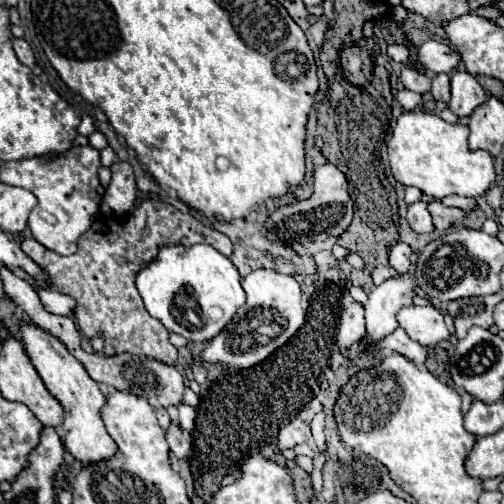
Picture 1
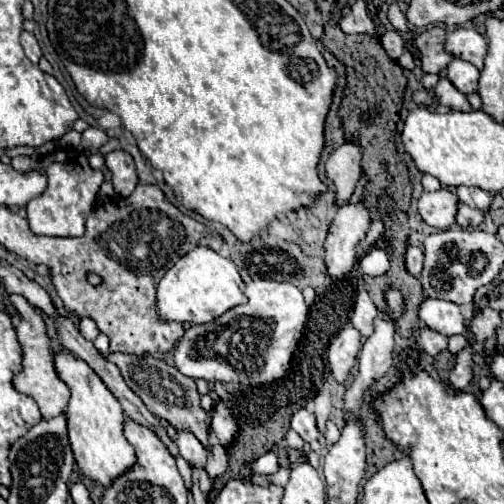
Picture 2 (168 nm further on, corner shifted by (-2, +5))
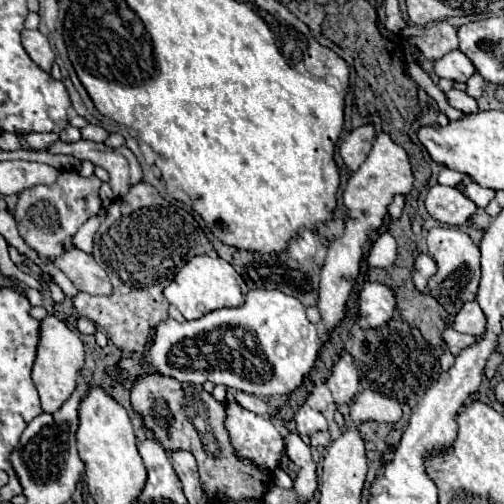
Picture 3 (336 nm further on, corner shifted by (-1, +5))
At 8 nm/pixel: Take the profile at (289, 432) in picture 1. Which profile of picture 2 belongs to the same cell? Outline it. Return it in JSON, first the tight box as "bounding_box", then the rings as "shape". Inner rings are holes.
{"bounding_box":[291,407,319,443],"shape":[[[305,407],[299,409],[293,417],[291,417],[291,427],[303,437],[303,441],[311,443],[313,439],[319,437],[319,429],[317,429],[317,421],[315,415],[309,413]]]}

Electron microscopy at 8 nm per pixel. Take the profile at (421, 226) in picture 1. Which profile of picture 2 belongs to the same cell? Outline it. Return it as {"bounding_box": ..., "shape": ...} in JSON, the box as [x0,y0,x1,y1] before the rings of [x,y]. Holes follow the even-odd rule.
{"bounding_box":[419,187,457,229],"shape":[[[443,187],[439,191],[423,193],[419,197],[419,215],[435,229],[449,229],[451,225],[455,225],[457,205],[457,195]]]}

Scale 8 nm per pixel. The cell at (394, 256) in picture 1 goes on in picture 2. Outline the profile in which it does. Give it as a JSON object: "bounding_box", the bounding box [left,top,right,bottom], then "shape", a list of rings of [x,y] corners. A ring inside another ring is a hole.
{"bounding_box":[405,245,423,275],"shape":[[[409,245],[407,247],[407,255],[405,255],[405,263],[407,263],[407,271],[411,275],[421,275],[421,269],[423,269],[423,251],[419,247],[413,247]]]}

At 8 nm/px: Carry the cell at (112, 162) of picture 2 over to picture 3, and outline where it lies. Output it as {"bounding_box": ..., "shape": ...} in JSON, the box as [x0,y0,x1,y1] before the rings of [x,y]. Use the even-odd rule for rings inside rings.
{"bounding_box":[48,141,142,199],"shape":[[[56,141],[48,147],[50,153],[68,153],[74,155],[80,161],[92,161],[94,165],[104,167],[110,173],[109,184],[115,199],[120,199],[130,191],[132,185],[140,183],[142,171],[134,157],[134,153],[122,145],[118,149],[110,149],[104,143],[92,143],[92,141],[76,141],[76,143],[62,143]]]}

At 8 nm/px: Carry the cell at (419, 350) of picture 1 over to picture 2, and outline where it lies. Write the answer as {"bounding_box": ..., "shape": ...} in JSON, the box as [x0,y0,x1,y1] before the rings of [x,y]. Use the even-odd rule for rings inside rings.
{"bounding_box":[413,327,449,357],"shape":[[[421,327],[417,333],[413,333],[413,337],[421,345],[421,349],[427,351],[429,355],[433,355],[433,357],[439,355],[441,351],[445,351],[447,349],[447,341],[449,341],[447,335],[439,335],[437,331],[431,331],[429,327],[427,329]]]}

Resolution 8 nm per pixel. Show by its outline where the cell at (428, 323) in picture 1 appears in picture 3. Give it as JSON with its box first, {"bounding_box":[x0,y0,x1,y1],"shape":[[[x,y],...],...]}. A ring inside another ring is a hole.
{"bounding_box":[450,301,486,335],"shape":[[[476,301],[464,303],[458,309],[458,313],[454,313],[450,317],[450,327],[460,333],[468,333],[468,335],[480,335],[484,331],[484,323],[486,323],[486,319]]]}

